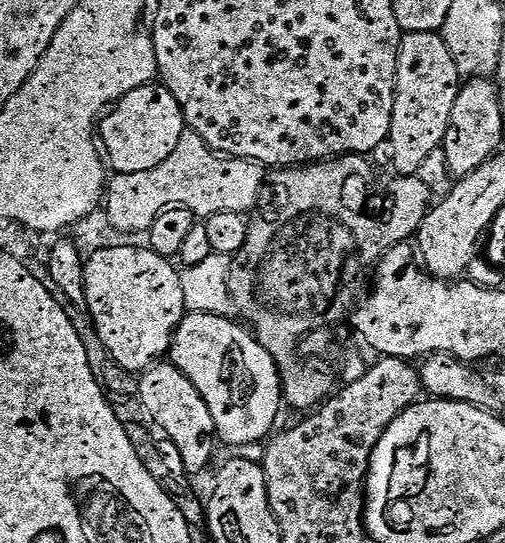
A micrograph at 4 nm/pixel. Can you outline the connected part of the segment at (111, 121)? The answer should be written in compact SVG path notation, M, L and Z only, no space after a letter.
M154 80L131 88L106 109L99 122L99 142L108 165L116 173L143 172L143 168L155 168L159 160L167 160L186 129L179 100L164 84Z

